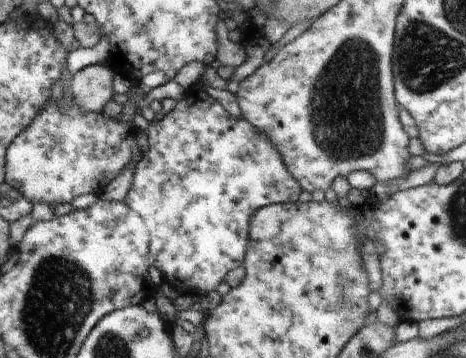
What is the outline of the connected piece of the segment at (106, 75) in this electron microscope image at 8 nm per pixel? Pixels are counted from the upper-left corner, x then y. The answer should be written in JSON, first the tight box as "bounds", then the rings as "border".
{"bounds":[67,63,119,112],"border":[[[107,63],[91,64],[75,72],[67,89],[88,111],[103,112],[119,92],[115,88],[115,76],[119,76],[119,71]]]}

